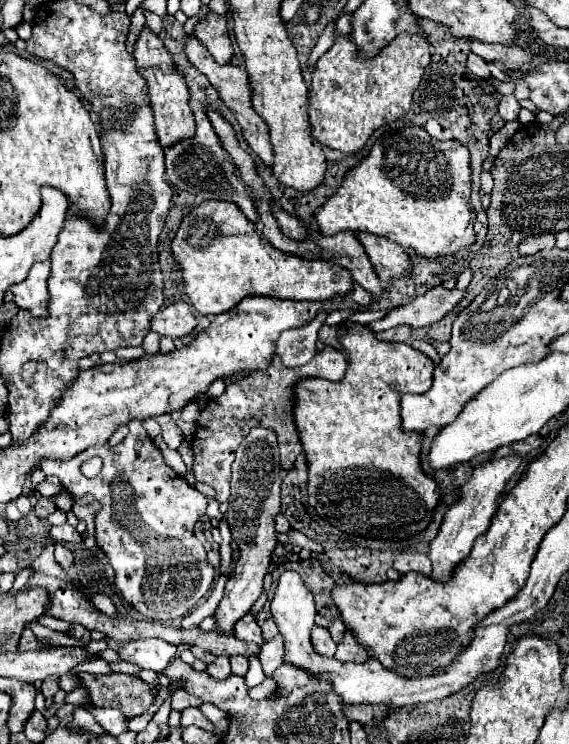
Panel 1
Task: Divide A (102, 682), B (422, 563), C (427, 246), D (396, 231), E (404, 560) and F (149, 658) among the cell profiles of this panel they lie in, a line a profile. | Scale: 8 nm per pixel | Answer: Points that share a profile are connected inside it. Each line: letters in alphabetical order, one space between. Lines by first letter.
A
B E
C D
F

